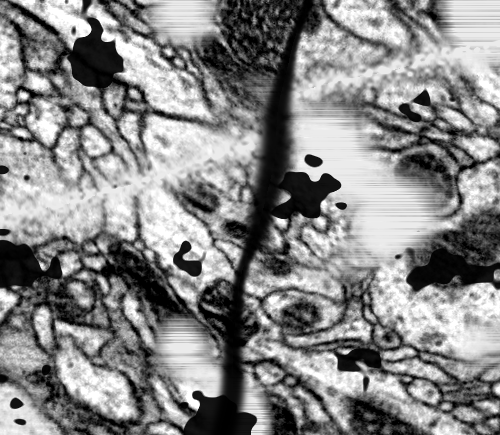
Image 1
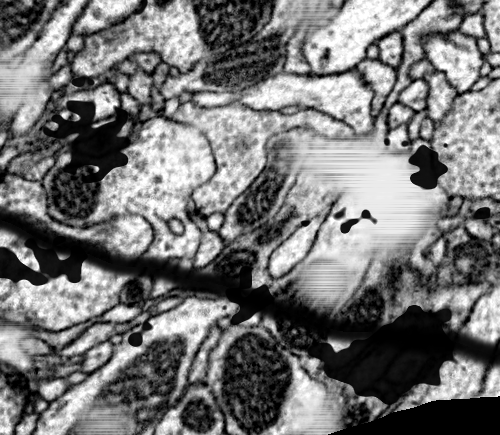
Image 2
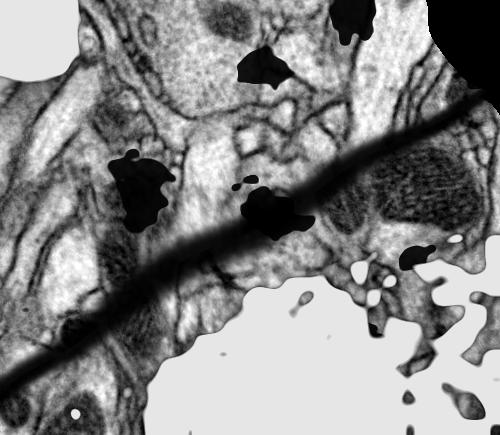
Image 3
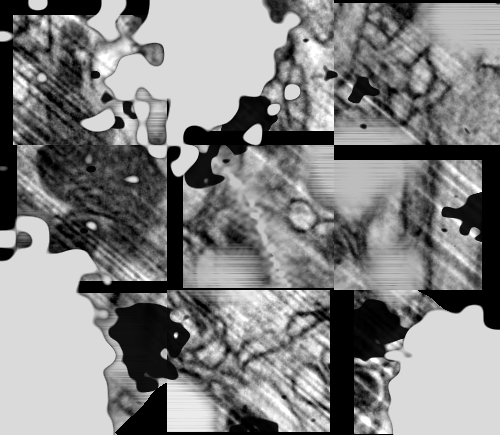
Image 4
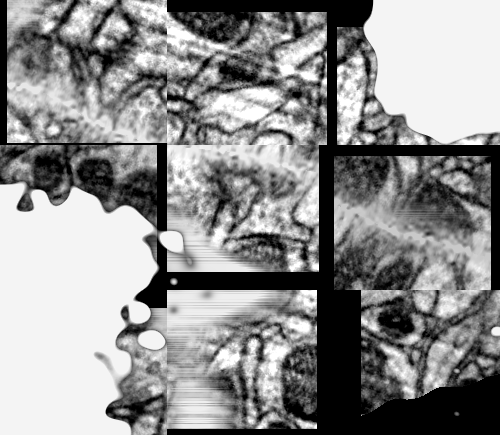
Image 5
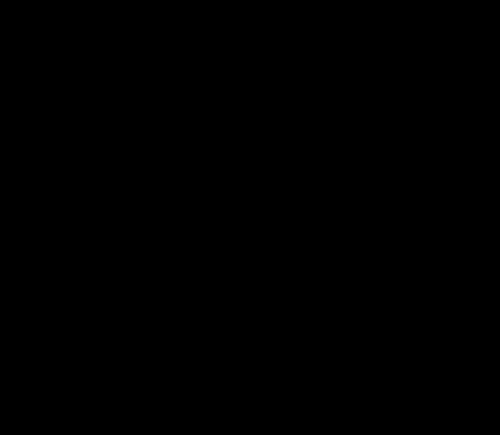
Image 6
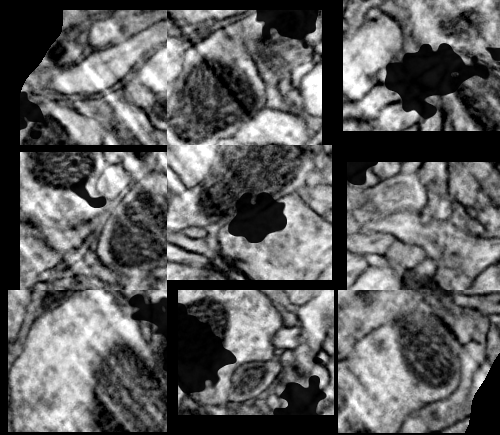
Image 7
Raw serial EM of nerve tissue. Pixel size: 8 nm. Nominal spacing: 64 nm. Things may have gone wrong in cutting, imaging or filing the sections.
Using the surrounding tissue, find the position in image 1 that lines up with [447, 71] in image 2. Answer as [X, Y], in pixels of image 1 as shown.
[61, 121]

